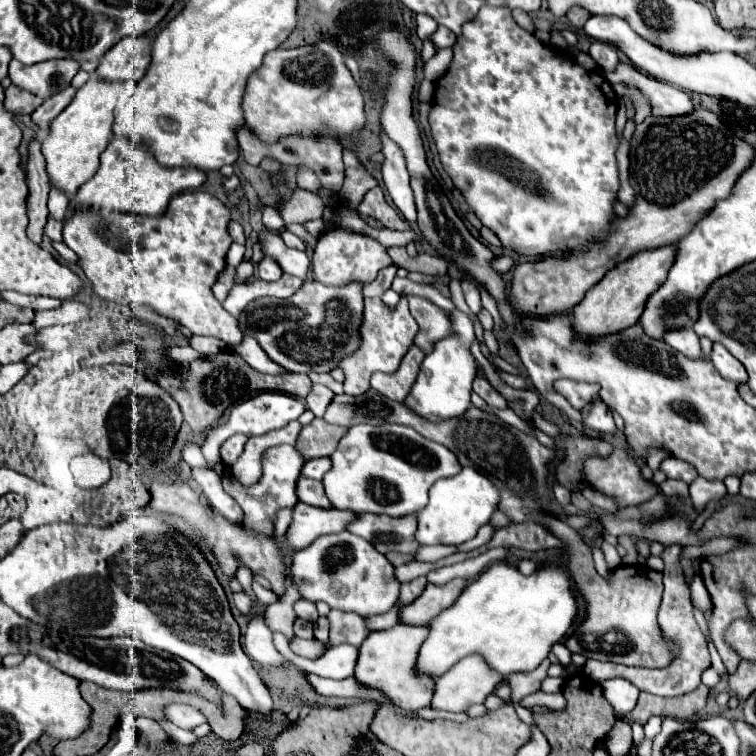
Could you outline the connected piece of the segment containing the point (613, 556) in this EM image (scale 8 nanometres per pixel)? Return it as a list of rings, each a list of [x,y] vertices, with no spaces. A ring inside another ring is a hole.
[[[602,542],[602,552],[604,552],[604,558],[606,558],[610,568],[620,568],[622,566],[622,558],[620,558],[616,546],[612,546],[608,542]]]

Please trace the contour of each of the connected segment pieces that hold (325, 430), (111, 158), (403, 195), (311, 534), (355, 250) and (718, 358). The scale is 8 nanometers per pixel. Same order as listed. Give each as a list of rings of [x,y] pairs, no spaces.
[[[314,418],[308,426],[302,428],[296,448],[304,454],[306,460],[330,456],[336,450],[338,442],[344,434],[346,434],[346,428],[332,426],[332,424],[324,422],[322,418]]]
[[[114,136],[102,154],[100,170],[80,186],[76,198],[70,202],[70,208],[112,208],[120,212],[136,212],[156,216],[166,210],[170,198],[176,192],[184,192],[190,188],[198,188],[206,182],[206,172],[198,168],[166,168],[156,162],[150,150],[140,144],[136,138]]]
[[[382,132],[382,154],[384,154],[384,164],[382,164],[382,178],[388,196],[392,198],[394,206],[400,210],[406,222],[416,222],[416,206],[412,198],[412,188],[410,188],[410,176],[404,166],[404,156],[400,154],[400,148],[394,142],[388,142],[388,136]]]
[[[298,502],[294,506],[294,522],[284,536],[284,542],[292,552],[296,552],[300,548],[310,546],[318,536],[344,532],[346,526],[354,520],[356,514],[352,510],[324,510]]]
[[[342,228],[324,232],[318,238],[318,244],[316,244],[316,250],[312,256],[314,278],[326,286],[346,286],[352,280],[368,284],[368,282],[372,282],[372,278],[376,278],[376,274],[384,266],[390,266],[390,264],[392,264],[392,260],[380,242],[376,242],[364,234],[354,234],[354,232],[348,232]]]
[[[718,342],[714,344],[714,350],[712,350],[712,362],[714,362],[716,370],[718,370],[724,378],[728,378],[728,380],[732,380],[732,382],[736,382],[736,384],[748,382],[748,374],[746,374],[746,370],[744,370],[744,366],[742,366],[724,346],[720,346]]]

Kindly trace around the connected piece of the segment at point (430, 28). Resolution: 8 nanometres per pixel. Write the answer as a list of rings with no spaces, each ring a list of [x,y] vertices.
[[[418,14],[418,16],[416,16],[416,22],[418,22],[416,32],[418,32],[420,40],[430,38],[430,36],[432,36],[432,32],[438,28],[436,20],[432,20],[432,18],[430,18],[430,16],[426,16],[426,14]]]

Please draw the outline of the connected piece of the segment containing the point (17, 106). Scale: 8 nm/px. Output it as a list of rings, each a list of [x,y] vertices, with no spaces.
[[[10,86],[6,90],[4,98],[4,108],[10,110],[12,114],[32,114],[44,100],[36,98],[34,94],[28,94],[26,90],[20,90],[18,86]]]

